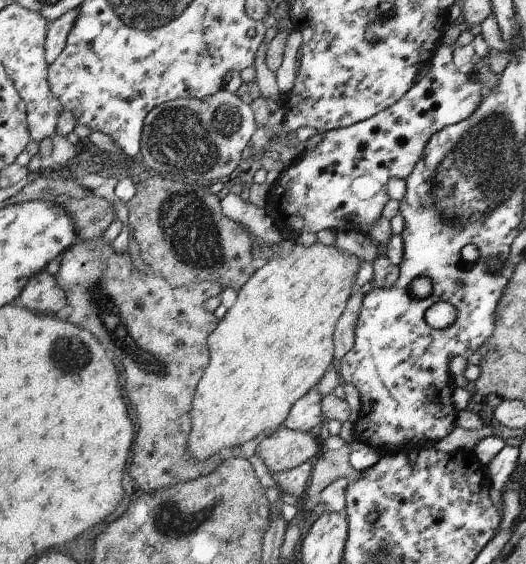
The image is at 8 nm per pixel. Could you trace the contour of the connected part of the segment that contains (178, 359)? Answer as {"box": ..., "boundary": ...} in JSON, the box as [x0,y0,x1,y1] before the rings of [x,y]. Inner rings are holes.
{"box":[56,236,226,492],"boundary":[[[103,236],[87,242],[77,240],[71,245],[60,262],[56,278],[58,285],[65,290],[66,304],[71,308],[67,320],[94,334],[121,366],[121,375],[125,378],[124,394],[130,402],[139,429],[138,437],[135,438],[133,463],[129,466],[129,474],[139,484],[139,488],[143,492],[154,491],[212,473],[223,462],[226,454],[215,453],[201,462],[192,457],[188,449],[191,432],[189,412],[197,383],[209,368],[209,336],[221,321],[213,312],[203,309],[203,302],[217,296],[222,286],[201,281],[175,288],[153,271],[139,274],[133,267],[130,254],[115,254],[111,243],[103,242]]]}

